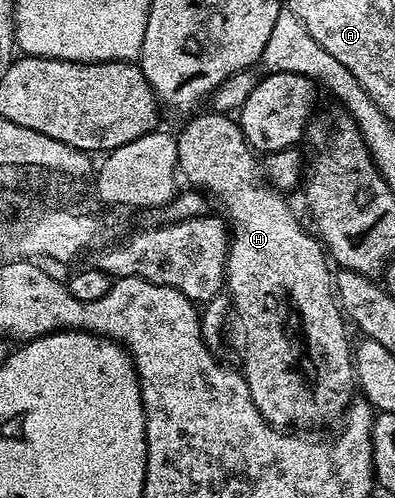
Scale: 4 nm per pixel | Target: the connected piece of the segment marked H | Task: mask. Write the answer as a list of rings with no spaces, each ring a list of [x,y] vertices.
[[[212,111],[204,112],[190,116],[186,120],[190,121],[182,127],[181,133],[176,134],[177,169],[182,178],[185,176],[193,184],[190,186],[194,190],[208,195],[212,200],[214,197],[221,204],[220,212],[231,230],[229,254],[225,256],[225,285],[235,321],[241,324],[241,341],[245,344],[241,349],[241,361],[245,364],[243,372],[247,387],[251,391],[251,399],[269,424],[281,427],[279,415],[283,413],[283,387],[287,387],[287,365],[289,361],[293,361],[291,349],[283,335],[283,323],[287,323],[287,313],[301,307],[303,325],[307,325],[307,345],[313,357],[313,367],[317,367],[319,371],[317,389],[319,395],[321,391],[323,395],[327,391],[325,411],[333,413],[339,407],[348,409],[355,393],[353,354],[351,341],[349,345],[349,337],[345,331],[347,321],[335,296],[335,277],[332,272],[329,274],[331,265],[327,260],[326,250],[316,236],[311,233],[309,235],[297,222],[289,210],[288,203],[281,198],[284,196],[263,180],[259,172],[258,158],[246,143],[240,124],[232,116]]]

